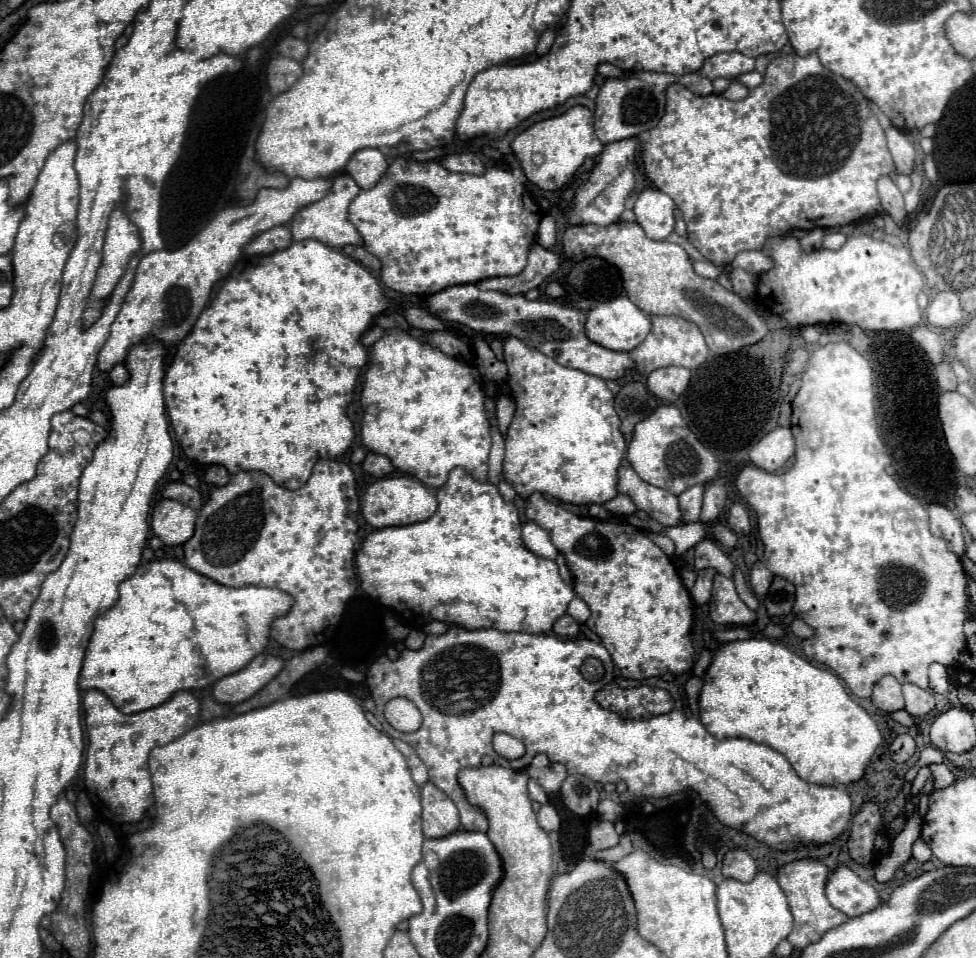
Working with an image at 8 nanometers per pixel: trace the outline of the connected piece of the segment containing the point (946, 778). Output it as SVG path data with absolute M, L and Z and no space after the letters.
M940 763L940 765L930 765L930 769L932 769L932 777L934 779L933 791L950 787L952 783L956 783L956 775L954 775L944 763Z

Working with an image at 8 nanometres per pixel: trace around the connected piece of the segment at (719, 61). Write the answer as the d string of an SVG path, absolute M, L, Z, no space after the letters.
M718 53L712 55L704 61L700 73L704 77L708 77L710 81L718 79L718 77L726 77L726 79L736 79L742 73L754 71L754 59L746 57L742 53Z

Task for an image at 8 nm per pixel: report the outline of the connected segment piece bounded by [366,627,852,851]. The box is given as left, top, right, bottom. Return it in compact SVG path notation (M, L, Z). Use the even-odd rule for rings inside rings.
M450 627L440 637L426 637L426 643L420 651L404 651L400 659L390 661L380 657L368 669L366 685L370 687L372 699L376 703L376 719L382 723L384 731L390 737L398 737L414 747L418 757L428 767L430 781L440 787L460 811L460 821L468 831L486 831L488 817L480 807L468 803L464 791L458 785L458 773L466 767L480 767L482 755L492 755L496 765L510 769L524 769L536 753L548 755L550 761L566 765L568 773L580 773L598 783L618 783L624 781L628 791L636 797L654 797L662 799L684 789L694 789L714 817L746 835L752 835L756 841L766 843L778 851L794 851L810 843L832 843L842 835L852 819L852 799L846 789L812 785L796 775L792 765L778 751L754 743L750 739L716 739L700 723L700 713L696 717L686 717L682 709L680 691L674 693L676 707L664 715L650 719L626 719L618 713L604 711L594 699L596 691L612 681L612 659L604 645L590 641L586 637L564 639L554 633L500 633L496 629L469 630L462 627ZM596 657L604 663L606 677L600 681L588 681L582 677L580 667L584 659ZM394 697L406 697L414 701L420 709L424 721L416 733L396 731L382 715L384 705ZM508 733L520 737L526 745L526 753L520 759L508 761L492 749L492 735Z

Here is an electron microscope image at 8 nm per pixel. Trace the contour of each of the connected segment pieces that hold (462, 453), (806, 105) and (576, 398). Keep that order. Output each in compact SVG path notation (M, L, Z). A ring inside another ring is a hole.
M386 329L370 349L370 363L362 379L360 403L364 405L364 419L360 439L368 451L386 455L396 471L416 477L430 489L440 489L454 467L462 467L476 481L486 481L490 421L484 409L484 399L486 393L476 367L442 353L426 341L414 339L408 331Z
M790 53L790 55L780 55L780 57L772 59L766 69L764 81L758 87L754 87L750 91L750 95L742 101L730 101L724 95L716 95L716 93L710 93L706 97L694 95L684 85L674 83L666 89L666 111L664 111L662 119L658 121L658 125L652 127L650 131L640 133L636 139L640 141L646 177L662 193L666 193L674 199L674 203L678 205L678 209L684 215L684 221L688 227L688 241L714 265L730 265L732 259L736 257L736 253L750 251L750 249L762 249L768 237L782 235L790 229L804 229L804 231L810 231L816 227L834 229L840 225L854 223L862 217L874 215L880 207L880 199L876 193L876 181L884 173L890 175L894 171L894 163L892 163L892 157L890 157L890 151L886 145L884 129L880 127L876 115L870 111L866 97L848 79L834 75L828 69L818 69L816 53L810 53L806 57Z
M516 337L506 339L504 357L510 371L508 385L516 399L516 413L506 433L504 481L508 481L524 499L534 491L548 493L550 497L572 505L604 505L614 499L618 495L616 473L626 453L626 441L620 433L620 419L614 411L614 395L606 387L604 379L562 367L538 349L526 347Z

